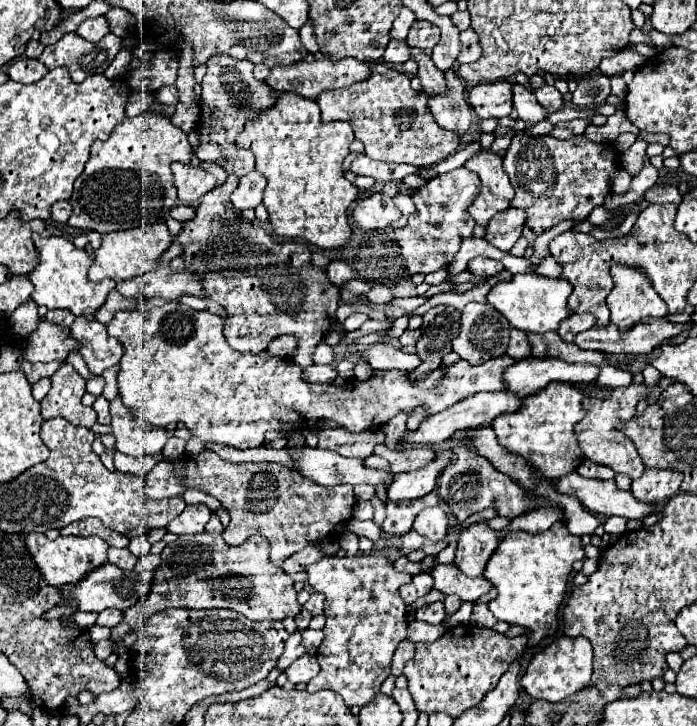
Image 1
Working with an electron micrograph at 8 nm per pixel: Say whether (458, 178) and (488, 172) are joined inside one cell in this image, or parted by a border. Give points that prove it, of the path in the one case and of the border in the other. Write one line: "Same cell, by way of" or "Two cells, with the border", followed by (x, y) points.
Two cells, with the border (464, 166), (469, 171), (476, 173), (476, 176), (479, 176), (480, 179), (479, 194), (476, 194), (475, 200), (468, 208), (471, 216)

